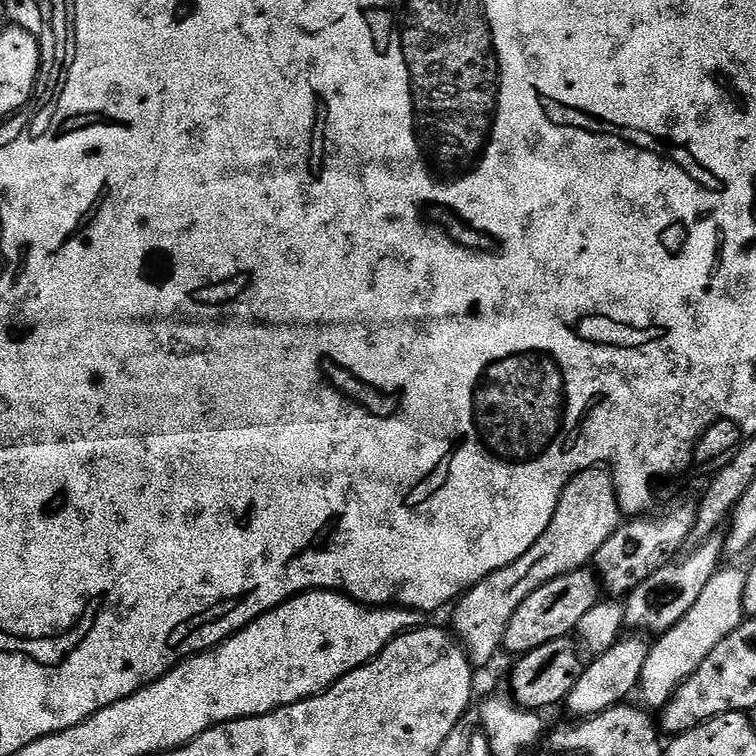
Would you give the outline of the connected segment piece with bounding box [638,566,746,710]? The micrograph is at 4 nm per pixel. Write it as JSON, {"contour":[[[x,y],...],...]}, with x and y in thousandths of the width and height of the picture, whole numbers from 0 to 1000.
{"contour":[[[954,750],[952,755],[934,770],[934,780],[929,780],[923,796],[913,802],[913,808],[897,828],[872,837],[865,851],[857,858],[854,881],[849,881],[849,897],[844,911],[844,921],[853,926],[851,930],[858,938],[876,939],[889,927],[889,919],[929,881],[934,865],[955,849],[979,825],[983,825],[987,816],[981,802],[981,780],[987,780],[987,755],[980,751]]]}

